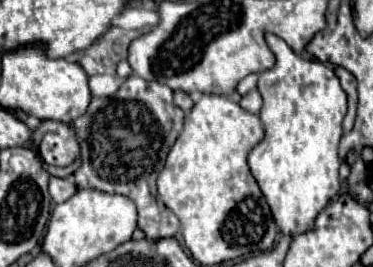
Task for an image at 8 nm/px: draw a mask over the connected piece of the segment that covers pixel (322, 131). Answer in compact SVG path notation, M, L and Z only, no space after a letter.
M270 32L266 42L276 56L274 68L260 72L258 78L258 92L264 98L260 120L266 136L248 154L248 166L282 234L300 234L312 228L318 212L340 190L338 142L348 102L330 66L300 56Z

